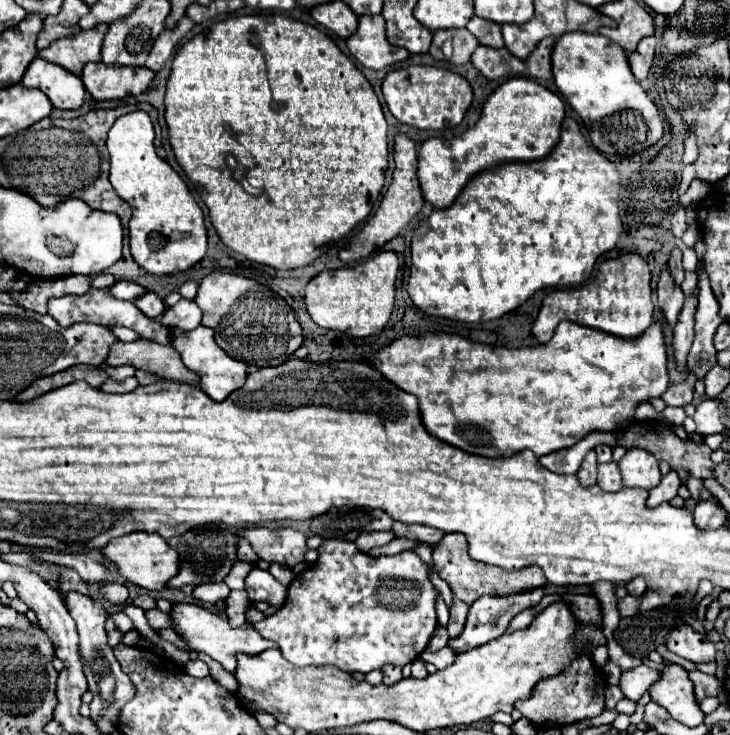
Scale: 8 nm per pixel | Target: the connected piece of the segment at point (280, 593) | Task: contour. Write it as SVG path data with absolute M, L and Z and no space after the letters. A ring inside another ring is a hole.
M257 565L249 571L245 579L245 591L249 593L251 601L269 601L269 605L281 607L287 597L287 587L281 585L271 577L269 571L259 569Z

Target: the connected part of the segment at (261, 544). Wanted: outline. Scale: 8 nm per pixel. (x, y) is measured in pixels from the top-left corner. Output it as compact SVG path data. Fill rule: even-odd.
M263 525L247 527L235 533L237 537L243 537L251 543L253 551L259 559L267 563L281 563L285 567L295 567L303 561L303 555L307 551L307 537L301 531L295 531L291 527L271 529Z

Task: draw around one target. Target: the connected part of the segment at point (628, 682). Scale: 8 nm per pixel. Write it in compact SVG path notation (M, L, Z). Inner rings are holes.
M639 665L631 671L625 671L621 675L621 689L625 693L627 699L633 699L633 701L639 701L641 695L649 689L651 683L655 683L657 679L661 677L661 673L657 669L651 669L647 665Z

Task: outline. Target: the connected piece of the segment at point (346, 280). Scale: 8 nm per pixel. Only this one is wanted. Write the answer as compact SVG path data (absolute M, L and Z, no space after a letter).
M381 251L373 259L367 259L355 267L321 271L305 287L307 313L323 329L343 331L353 337L375 335L389 321L395 297L397 269L397 255L393 251Z

